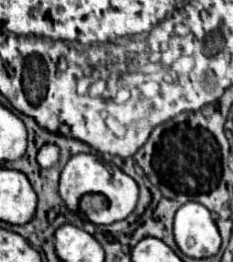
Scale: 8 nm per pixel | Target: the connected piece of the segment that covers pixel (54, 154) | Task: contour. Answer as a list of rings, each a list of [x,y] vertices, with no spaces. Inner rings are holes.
[[[44,144],[40,150],[38,150],[38,156],[36,156],[38,164],[42,168],[52,168],[58,160],[60,160],[60,148],[56,144]]]

